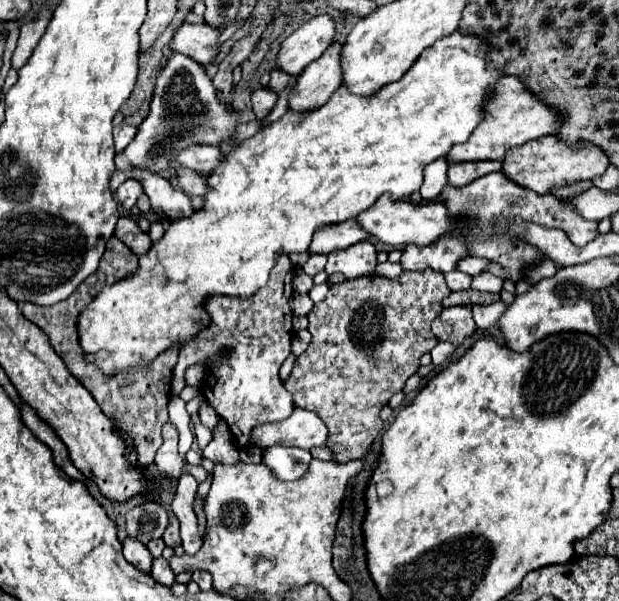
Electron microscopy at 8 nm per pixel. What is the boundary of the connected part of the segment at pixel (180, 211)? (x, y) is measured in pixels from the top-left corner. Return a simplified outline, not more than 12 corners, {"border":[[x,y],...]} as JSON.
{"border":[[117,169],[115,191],[135,177],[159,217],[175,221],[193,213],[185,193],[147,169]]}

